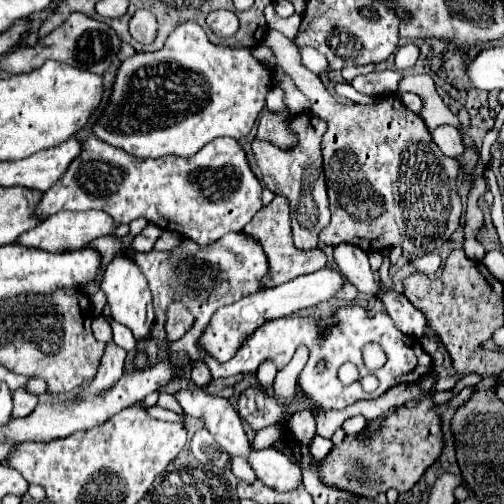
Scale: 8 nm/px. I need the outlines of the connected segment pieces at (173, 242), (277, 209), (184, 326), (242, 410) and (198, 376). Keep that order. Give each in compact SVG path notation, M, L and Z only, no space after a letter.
M165 230L165 232L159 236L159 240L155 242L153 248L155 248L155 250L163 250L163 252L171 252L171 250L177 246L177 240L179 240L179 234Z
M275 194L275 198L261 208L261 212L251 220L251 224L247 224L247 228L243 228L247 234L251 234L253 238L257 236L257 240L263 244L263 250L271 262L271 272L273 276L263 280L265 288L271 286L279 286L287 280L293 280L301 274L311 274L315 270L321 270L323 266L327 266L327 256L321 248L313 248L303 252L301 248L295 248L293 244L293 236L291 236L291 214L289 214L289 200L285 196Z
M173 304L173 306L169 308L169 312L167 312L167 322L165 322L165 330L167 330L169 340L177 340L177 338L181 338L185 332L189 332L191 326L193 326L193 322L195 322L195 320L193 320L191 312L189 312L185 306Z
M257 384L249 386L239 398L239 414L245 418L253 430L261 430L271 424L281 424L285 430L285 412L281 402L273 396L263 392Z
M201 362L201 364L193 364L191 376L193 376L193 380L197 382L197 386L205 386L205 384L209 384L209 380L211 380L209 368L207 368L203 362Z

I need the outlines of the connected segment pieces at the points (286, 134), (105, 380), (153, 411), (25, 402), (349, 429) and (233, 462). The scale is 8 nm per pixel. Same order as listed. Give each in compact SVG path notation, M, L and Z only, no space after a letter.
M263 112L257 128L257 138L273 142L279 148L291 148L295 144L295 136L287 130L287 126L289 126L289 116Z
M113 342L107 344L107 350L103 354L101 366L97 376L91 380L91 384L81 392L81 396L87 396L87 392L107 392L107 388L111 388L111 384L115 384L115 380L119 380L119 376L123 374L123 360L125 360L125 350L115 346Z
M157 405L148 407L147 412L149 416L155 419L164 420L168 422L181 422L180 415L172 411L166 410L164 408L161 408L160 406L157 406Z
M23 388L15 390L13 392L13 412L11 412L11 418L15 416L29 416L37 406L37 396L25 392Z
M361 415L355 416L353 418L347 419L343 425L342 428L346 432L347 435L350 434L358 434L362 430L366 428L368 425L367 420Z
M231 458L229 460L229 468L233 470L233 474L239 478L239 480L243 480L243 482L247 482L247 484L253 484L257 478L255 478L255 472L251 470L251 466L247 464L247 460L245 458Z

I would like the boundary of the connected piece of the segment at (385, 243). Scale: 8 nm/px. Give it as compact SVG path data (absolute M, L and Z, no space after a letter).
M267 30L263 44L267 44L275 56L275 64L281 66L295 82L295 86L311 100L311 112L319 114L327 120L327 132L323 134L323 160L325 160L325 176L331 204L331 222L321 230L319 242L337 246L341 242L349 242L359 246L365 252L381 252L387 248L401 246L411 256L423 256L433 250L439 250L451 234L459 228L461 220L461 198L457 196L457 176L459 162L455 158L443 156L421 116L413 114L397 96L373 94L373 104L351 104L341 106L333 102L333 96L323 86L317 74L307 70L301 62L299 50L295 44L277 30Z

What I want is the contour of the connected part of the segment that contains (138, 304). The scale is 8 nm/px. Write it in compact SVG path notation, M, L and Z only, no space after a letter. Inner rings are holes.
M127 248L119 250L111 260L111 264L107 266L101 280L101 290L107 296L107 304L111 308L113 320L127 326L135 334L135 338L149 338L149 328L155 318L153 306L151 306L151 292L147 288L147 280L141 274L141 270L131 260L127 260L125 254L127 254Z

